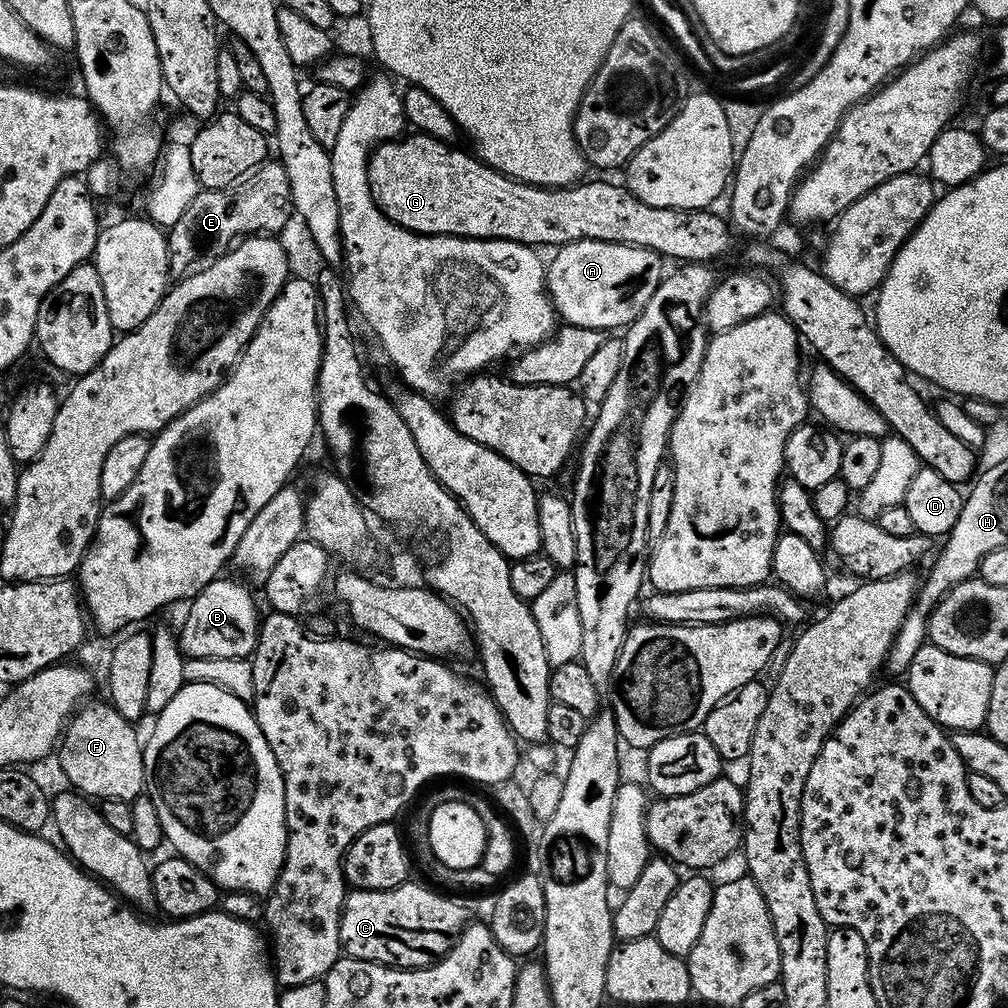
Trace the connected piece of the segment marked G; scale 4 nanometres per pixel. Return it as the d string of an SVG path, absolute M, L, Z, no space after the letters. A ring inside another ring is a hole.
M419 134L401 135L394 140L385 140L383 144L376 145L371 149L368 158L368 185L370 186L370 194L374 198L374 202L380 207L380 211L384 213L386 218L390 218L399 228L405 228L411 232L418 232L421 236L464 236L468 240L513 240L519 244L527 244L529 246L541 246L540 244L549 244L549 249L555 250L562 244L570 242L578 242L579 240L597 240L598 242L610 242L611 244L629 244L635 248L648 248L651 252L657 252L662 258L669 261L680 260L676 262L687 262L690 264L708 264L716 262L719 256L724 256L732 248L733 229L730 227L729 221L724 220L720 216L715 216L712 210L693 210L691 212L683 212L677 208L663 208L662 206L650 206L646 202L639 200L635 194L629 192L623 183L611 184L608 180L592 180L589 184L585 182L577 182L566 188L541 188L530 184L524 184L520 180L514 180L511 176L504 175L503 172L494 170L489 164L482 160L477 160L475 155L469 154L467 151L459 152L447 140L439 140L438 138L430 138Z

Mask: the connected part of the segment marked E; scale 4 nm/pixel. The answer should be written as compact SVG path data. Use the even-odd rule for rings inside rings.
M276 158L269 159L247 178L228 188L205 188L196 195L194 202L190 202L190 206L186 206L186 210L182 210L182 218L167 229L168 275L172 278L193 276L241 238L280 234L276 232L282 231L293 216L286 170Z

